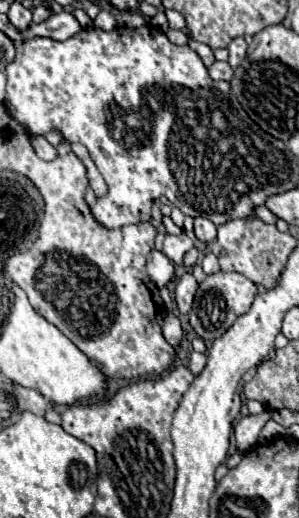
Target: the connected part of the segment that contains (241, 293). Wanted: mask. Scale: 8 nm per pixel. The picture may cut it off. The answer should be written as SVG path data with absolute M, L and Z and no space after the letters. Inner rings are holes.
M218 271L216 275L206 277L198 285L194 305L190 311L190 325L204 341L214 341L214 339L222 337L232 327L236 317L244 315L252 307L252 301L256 295L258 295L258 287L248 277L244 277L240 273Z

